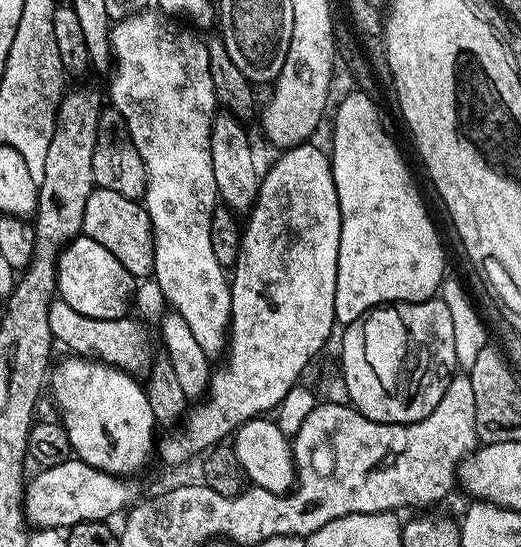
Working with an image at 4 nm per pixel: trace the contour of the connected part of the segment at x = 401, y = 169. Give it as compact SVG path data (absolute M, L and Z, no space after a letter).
M350 90L334 112L334 133L330 136L330 169L336 182L336 198L340 198L340 254L334 319L342 326L350 324L379 304L415 304L431 299L441 289L448 272L446 252L434 229L434 220L410 177L410 168L401 150L386 133L374 103L375 97Z

